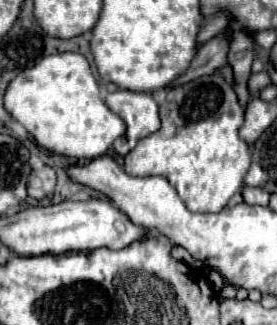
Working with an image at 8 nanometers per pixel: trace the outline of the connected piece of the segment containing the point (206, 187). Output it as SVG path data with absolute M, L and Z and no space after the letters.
M207 75L167 89L159 105L161 129L141 139L125 157L129 175L161 175L185 201L189 211L219 213L229 199L243 187L251 165L251 149L239 139L243 107L233 87L221 75Z

